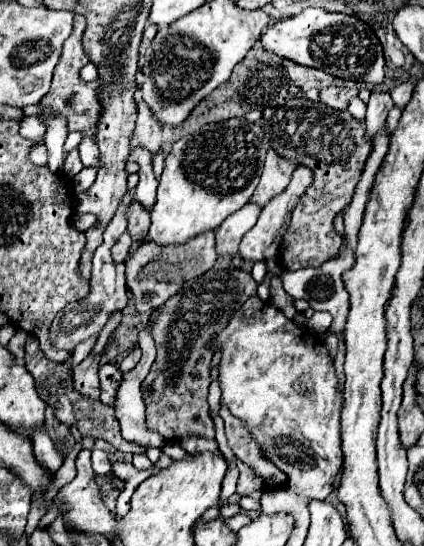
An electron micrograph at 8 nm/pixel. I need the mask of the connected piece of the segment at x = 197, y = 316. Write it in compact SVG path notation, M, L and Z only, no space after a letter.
M210 270L184 286L150 314L150 334L158 356L142 382L146 402L146 424L166 440L178 440L182 434L198 434L214 438L214 424L206 402L210 378L210 362L214 356L212 340L226 328L232 314L252 296L256 282L244 270Z

